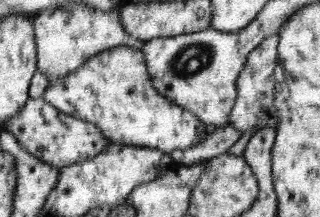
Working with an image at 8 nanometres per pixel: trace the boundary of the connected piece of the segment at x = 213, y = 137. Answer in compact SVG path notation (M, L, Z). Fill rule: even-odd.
M224 124L216 127L215 132L206 136L203 142L185 150L172 150L169 155L174 160L175 167L178 165L189 167L226 153L242 135L241 130L235 130L230 124Z

